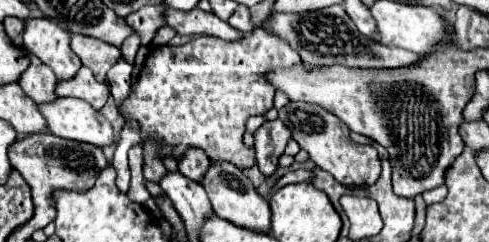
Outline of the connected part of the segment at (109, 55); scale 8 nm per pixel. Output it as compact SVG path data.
M82 34L72 36L72 50L78 54L82 64L94 72L96 80L100 82L106 80L106 72L120 58L120 48L106 44L102 40L94 40L90 36L82 36Z

